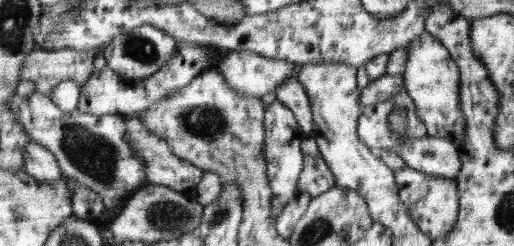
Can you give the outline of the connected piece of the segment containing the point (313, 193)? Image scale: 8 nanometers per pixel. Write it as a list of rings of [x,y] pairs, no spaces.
[[[304,154],[303,169],[299,174],[296,189],[307,192],[311,198],[317,197],[336,185],[336,179],[327,162],[318,156]]]

